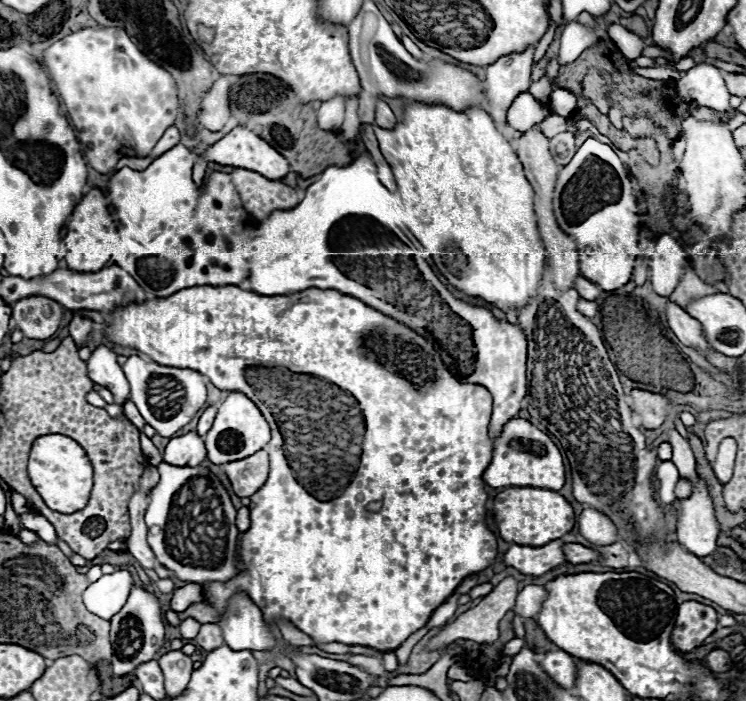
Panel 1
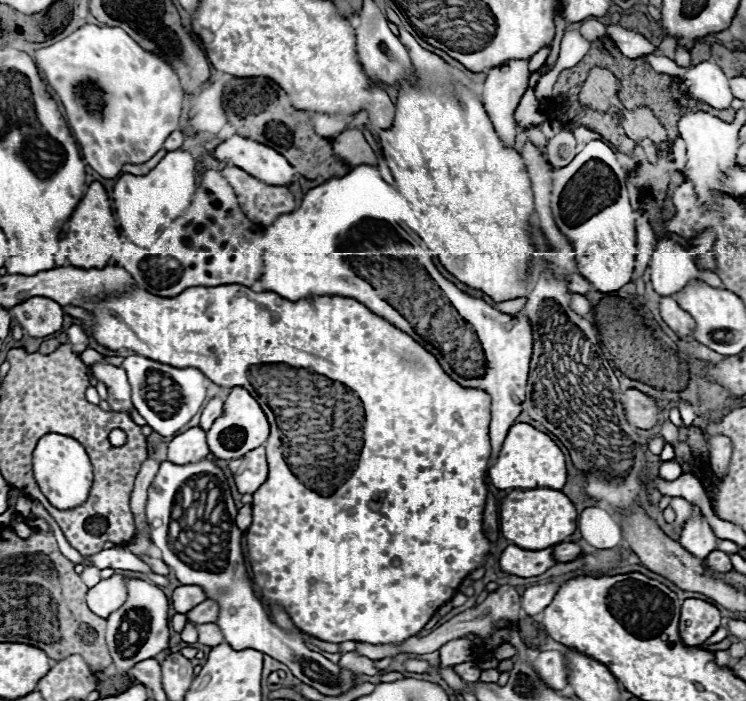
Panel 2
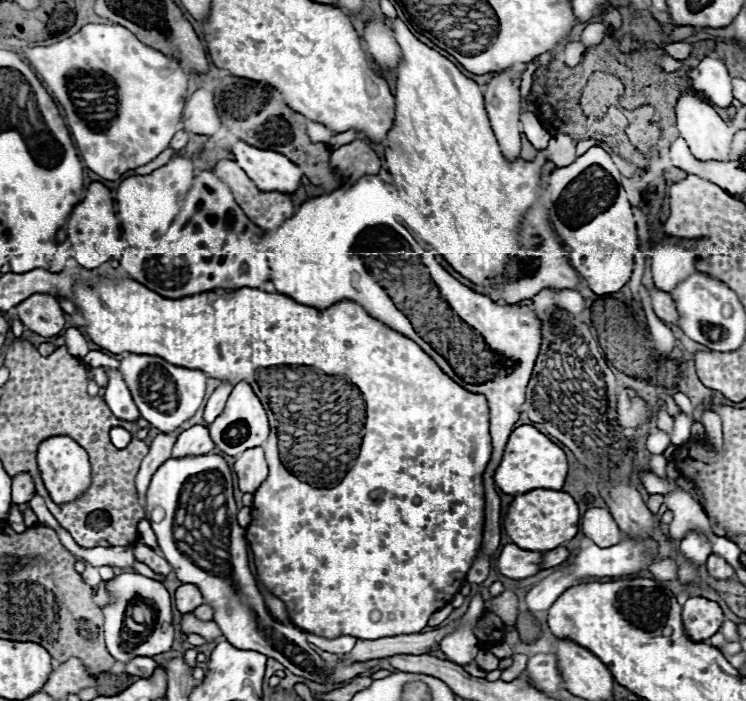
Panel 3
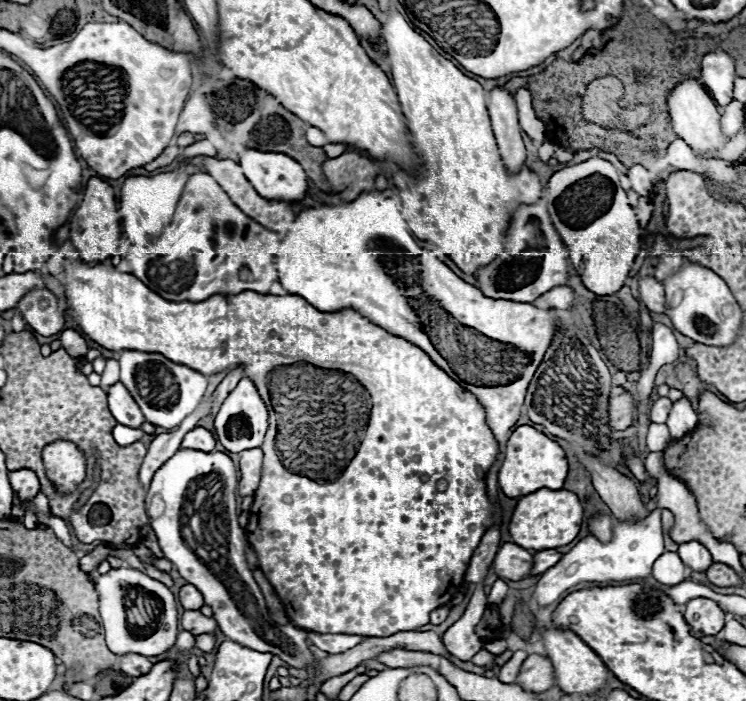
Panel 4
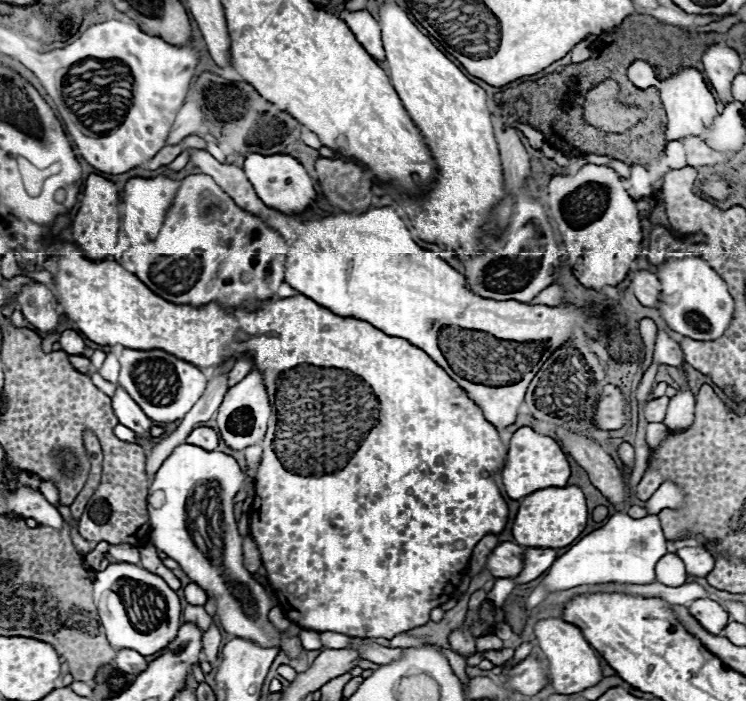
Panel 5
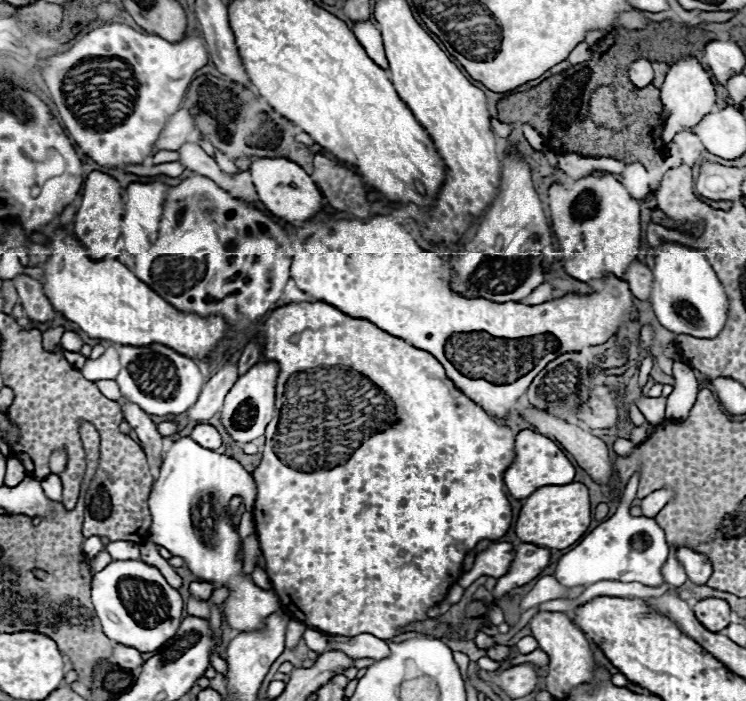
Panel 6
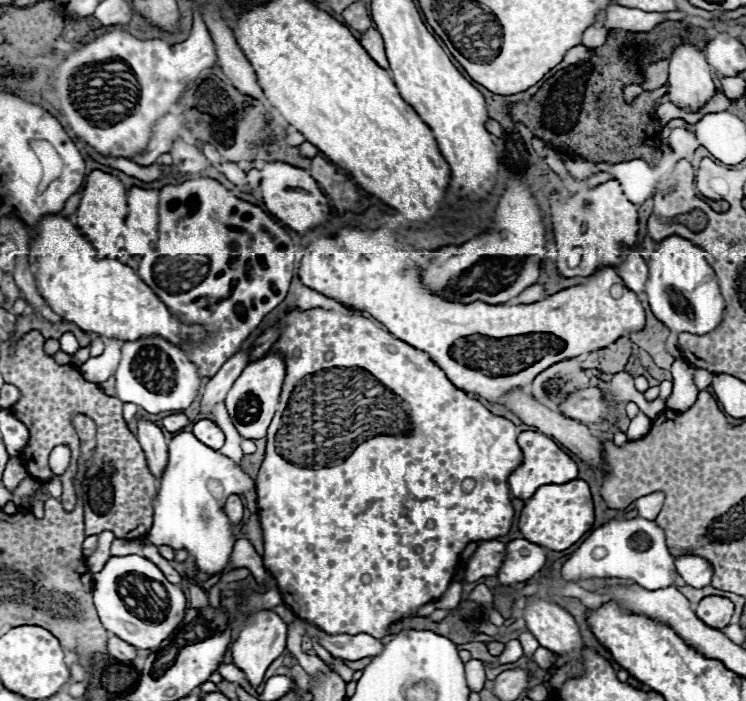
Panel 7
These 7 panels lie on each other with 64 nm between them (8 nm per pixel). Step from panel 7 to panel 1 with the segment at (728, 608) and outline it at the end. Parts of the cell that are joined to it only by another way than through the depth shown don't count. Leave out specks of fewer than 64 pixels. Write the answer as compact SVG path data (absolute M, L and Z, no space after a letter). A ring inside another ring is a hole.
M696 600L682 602L678 606L678 618L672 632L672 644L680 652L698 648L718 626L718 614L712 606Z

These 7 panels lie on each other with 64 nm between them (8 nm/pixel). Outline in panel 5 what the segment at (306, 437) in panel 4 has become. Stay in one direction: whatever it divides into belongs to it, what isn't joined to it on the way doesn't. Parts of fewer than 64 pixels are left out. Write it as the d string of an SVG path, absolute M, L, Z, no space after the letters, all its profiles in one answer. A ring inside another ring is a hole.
M60 244L60 254L56 260L56 272L54 272L54 294L56 294L56 302L64 306L64 314L74 320L76 324L80 324L82 334L86 334L92 342L104 344L104 346L124 346L124 348L136 348L136 350L166 350L168 354L188 360L190 364L198 366L198 368L208 368L208 366L220 366L224 364L228 358L232 356L242 356L242 354L250 354L254 358L254 368L264 372L264 385L268 392L269 400L273 409L276 404L276 388L278 388L278 380L282 374L276 374L276 366L300 366L300 364L312 364L312 366L324 366L324 368L344 368L350 370L354 374L358 374L360 378L364 378L374 394L380 400L380 408L378 408L378 424L370 430L370 434L362 440L360 448L356 450L356 454L350 458L350 462L336 472L330 472L328 468L328 450L326 446L326 424L322 424L322 420L314 420L314 416L296 416L292 420L292 416L280 416L278 410L272 411L272 416L268 421L266 430L266 438L264 438L264 450L262 454L262 462L256 470L256 496L250 508L250 536L256 540L258 550L262 554L262 562L266 566L266 574L268 574L268 582L274 588L274 594L280 602L280 606L288 612L286 616L300 624L302 628L310 628L316 632L338 632L338 634L346 634L346 636L368 636L368 638L394 638L402 632L408 632L416 626L424 626L430 620L430 610L436 606L442 606L444 602L450 600L452 592L458 588L462 576L464 576L464 568L472 556L472 548L488 534L500 534L508 522L508 506L500 494L500 488L496 486L496 472L506 464L506 456L508 456L508 446L502 442L500 432L484 418L482 410L466 396L466 392L444 372L444 368L440 368L424 350L412 346L408 340L404 338L396 338L396 336L388 336L384 332L380 332L378 328L374 328L372 324L358 320L358 318L348 318L348 316L338 316L334 312L330 312L328 308L316 304L314 300L308 300L306 296L294 296L294 298L286 298L286 300L268 300L268 304L262 304L260 310L256 312L248 312L248 310L234 310L234 314L228 314L224 308L220 308L218 304L208 304L206 308L192 308L192 306L178 306L172 304L160 296L156 296L146 284L142 284L132 272L124 270L118 262L114 260L88 260L74 244Z

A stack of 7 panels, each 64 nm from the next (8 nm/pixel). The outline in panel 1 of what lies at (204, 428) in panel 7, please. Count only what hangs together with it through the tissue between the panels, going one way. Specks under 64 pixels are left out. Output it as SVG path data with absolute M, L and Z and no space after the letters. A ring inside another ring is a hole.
M188 432L184 436L172 438L164 450L164 462L172 466L196 466L206 460L206 448L198 432Z

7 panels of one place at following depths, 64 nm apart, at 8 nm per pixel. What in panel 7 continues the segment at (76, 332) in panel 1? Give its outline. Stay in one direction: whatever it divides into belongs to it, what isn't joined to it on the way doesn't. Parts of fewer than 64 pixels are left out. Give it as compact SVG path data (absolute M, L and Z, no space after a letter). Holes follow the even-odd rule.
M66 332L66 334L60 338L60 350L62 350L62 352L74 354L78 348L80 348L80 346L78 346L78 340L76 340L70 332Z

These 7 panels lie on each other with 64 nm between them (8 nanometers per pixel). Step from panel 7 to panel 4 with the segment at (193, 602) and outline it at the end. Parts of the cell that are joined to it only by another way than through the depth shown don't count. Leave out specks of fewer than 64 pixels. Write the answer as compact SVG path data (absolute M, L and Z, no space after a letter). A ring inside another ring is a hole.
M184 610L180 624L184 630L190 630L192 634L208 634L208 632L216 632L218 628L216 620L204 616L200 610Z

